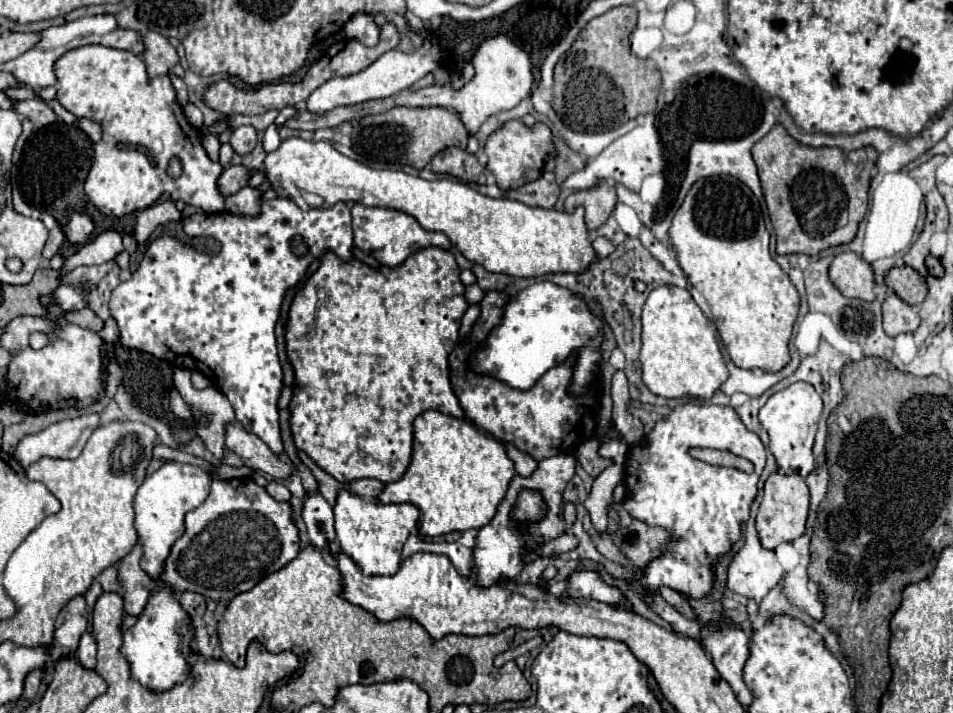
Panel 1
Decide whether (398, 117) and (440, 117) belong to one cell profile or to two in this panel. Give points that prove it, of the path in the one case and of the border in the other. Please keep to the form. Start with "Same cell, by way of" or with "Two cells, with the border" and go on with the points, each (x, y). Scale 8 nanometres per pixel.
Same cell, by way of (418, 112)

